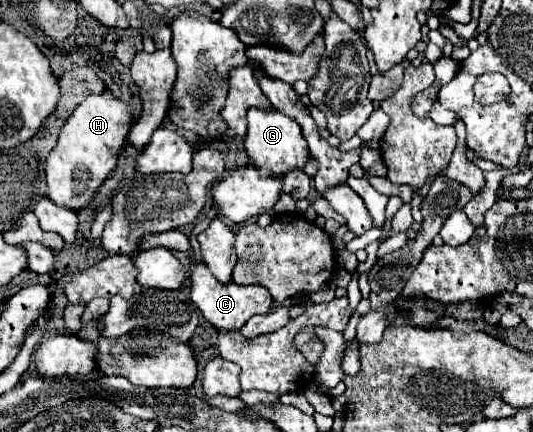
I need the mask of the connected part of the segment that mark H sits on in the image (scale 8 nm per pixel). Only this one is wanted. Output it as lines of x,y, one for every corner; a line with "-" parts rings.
89,94
65,120
63,128
59,130
57,146
47,156
45,162
47,188
49,188
47,196
55,204
67,206
75,212
83,208
91,200
93,192
115,168
133,120
135,120
133,104
119,100
115,96

